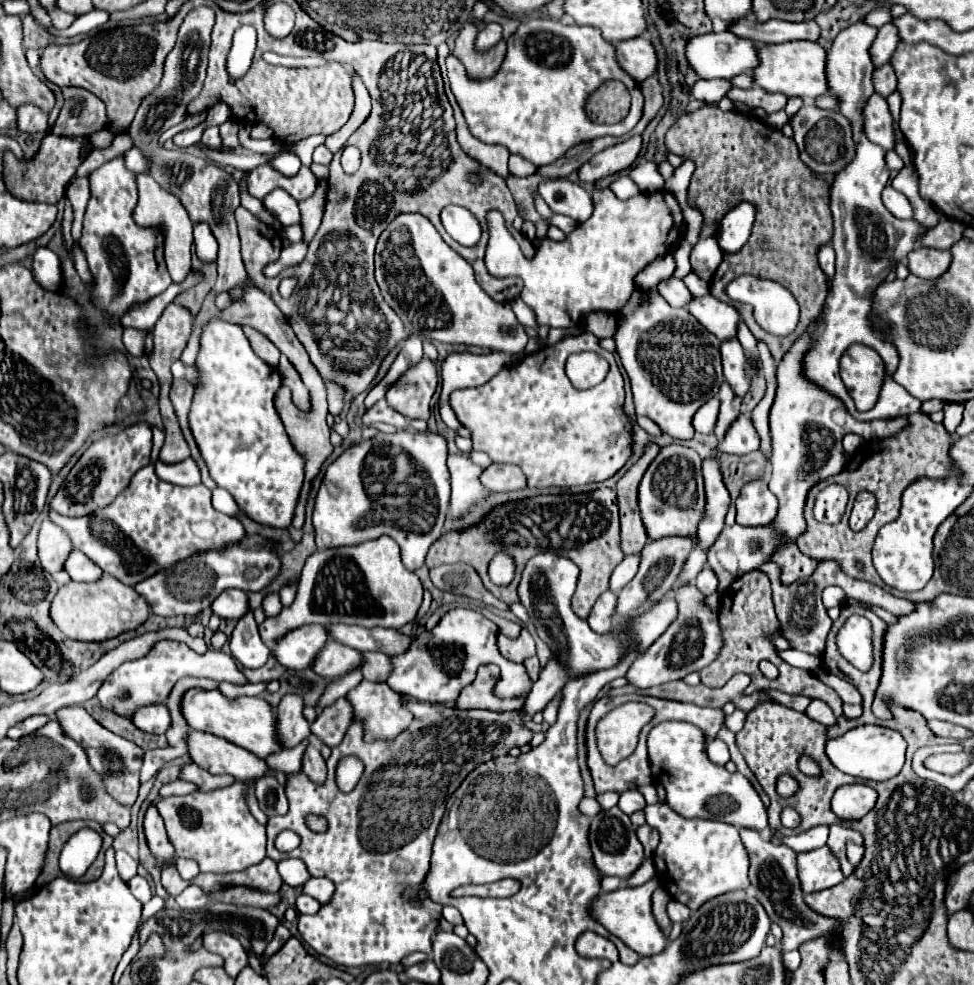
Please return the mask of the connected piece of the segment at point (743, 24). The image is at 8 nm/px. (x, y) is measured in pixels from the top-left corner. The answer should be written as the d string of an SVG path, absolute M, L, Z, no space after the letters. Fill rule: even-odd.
M743 18L735 22L729 30L741 38L751 38L761 44L783 44L783 42L793 42L793 40L817 42L821 36L821 28L815 20L811 22L783 22L783 20L757 22L755 18Z

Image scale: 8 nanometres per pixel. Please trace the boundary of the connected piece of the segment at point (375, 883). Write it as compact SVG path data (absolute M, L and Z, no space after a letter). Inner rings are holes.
M405 700L403 706L407 706L407 710L411 710L413 720L411 720L411 726L407 726L407 730L405 730L403 734L399 734L399 738L395 738L395 740L391 740L391 742L383 742L383 740L375 740L375 742L371 742L371 744L363 742L363 722L353 722L353 724L349 726L349 730L347 730L343 742L341 742L339 746L333 748L331 758L327 760L329 776L327 776L327 782L325 782L323 786L317 786L317 784L309 782L309 778L307 778L303 772L293 774L293 776L287 776L287 788L285 788L285 792L287 792L287 800L289 800L289 812L287 812L287 816L273 816L273 818L269 818L269 824L267 824L267 856L269 856L269 858L273 858L275 862L279 862L279 860L283 860L283 858L289 858L289 856L301 858L301 860L307 864L311 876L325 876L325 878L329 878L329 880L335 882L337 892L335 892L335 896L331 898L329 904L323 904L321 910L319 910L317 914L313 914L313 916L305 916L305 914L299 916L299 934L301 934L301 938L303 938L317 954L321 954L321 956L333 960L335 964L349 966L349 968L367 966L367 964L381 964L381 962L399 964L405 956L409 956L409 954L413 954L413 952L427 952L427 954L431 954L431 938L433 938L433 934L437 932L437 926L439 926L441 906L421 896L421 882L423 882L425 876L427 876L427 866L429 866L429 856L431 856L432 853L433 838L435 838L437 826L439 826L439 822L441 822L441 816L443 816L443 812L445 812L445 802L447 802L449 794L453 794L453 792L459 788L459 784L465 780L465 776L467 776L471 770L475 770L479 764L491 760L491 758L495 758L495 756L509 754L509 750L511 750L513 746L519 746L519 748L521 748L521 746L529 744L531 738L533 738L533 732L523 724L523 720L519 718L519 712L517 712L517 710L513 710L513 712L459 710L459 708L435 706L435 704L427 704L427 702L415 702L415 700ZM343 756L357 756L357 758L365 764L365 774L361 776L359 784L357 784L351 792L347 792L347 794L341 792L341 790L337 788L337 784L335 784L335 768L337 768L337 764L339 764L339 760L341 760ZM309 814L313 814L313 816L323 816L323 818L327 820L327 832L313 832L313 830L309 830L309 826L307 826L307 822L305 822L305 818L307 818ZM283 830L293 830L293 832L297 832L297 834L301 836L299 848L291 850L291 852L279 852L279 850L275 848L275 836L277 836L279 832L283 832Z

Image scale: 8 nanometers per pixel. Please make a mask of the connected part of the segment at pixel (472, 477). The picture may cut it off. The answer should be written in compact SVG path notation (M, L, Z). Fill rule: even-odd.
M449 454L447 458L447 468L451 472L451 516L453 520L463 518L469 508L487 498L491 490L487 490L481 482L479 476L483 474L483 468L473 464L469 456L463 454Z

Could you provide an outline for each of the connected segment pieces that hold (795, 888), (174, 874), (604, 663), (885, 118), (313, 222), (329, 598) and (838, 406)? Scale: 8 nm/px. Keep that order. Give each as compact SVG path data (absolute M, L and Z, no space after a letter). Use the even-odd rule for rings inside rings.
M741 830L741 840L749 852L751 858L751 868L749 868L749 880L751 886L757 890L757 900L769 914L769 918L781 926L783 930L783 940L781 948L783 952L799 948L807 940L815 940L821 936L837 936L843 932L843 920L837 918L827 918L815 910L811 910L805 900L803 892L799 886L797 878L797 854L783 844L775 844L763 834L755 830Z
M165 866L163 876L161 876L161 882L163 882L163 888L165 888L171 896L181 894L189 884L193 884L193 880L191 880L191 882L183 880L183 878L179 876L179 872L177 872L175 866Z
M541 552L527 562L521 584L519 584L521 604L527 608L531 622L537 628L539 638L549 646L551 654L559 662L565 662L565 666L569 670L569 680L617 666L625 658L625 654L631 650L631 646L637 646L639 654L641 654L667 630L667 626L677 616L677 602L673 598L665 598L665 600L657 602L655 606L643 610L637 616L623 618L617 626L613 626L611 632L599 636L597 632L593 632L589 628L587 620L577 618L577 614L573 614L573 610L571 610L571 596L575 592L577 576L579 576L579 568L569 558L557 556L553 552ZM573 618L579 620L579 624L577 624L579 630L575 630L575 626L571 626Z
M873 94L863 106L863 132L867 138L885 150L893 150L893 118L889 114L887 100L879 94Z
M319 182L317 192L311 198L299 202L303 240L307 244L311 242L321 224L325 208L325 192L327 192L327 184Z
M381 536L371 542L363 542L359 546L331 548L323 552L315 552L307 558L307 564L301 574L301 582L297 588L295 602L289 608L283 608L277 618L265 618L259 626L263 642L277 642L287 632L305 626L305 624L347 624L347 626L363 626L363 628L401 628L417 618L417 612L423 602L423 586L421 580L403 566L399 556L399 546L395 540Z
M815 322L795 342L791 352L779 362L779 366L777 366L779 386L777 386L777 396L771 406L771 414L769 414L769 426L771 426L771 438L773 438L773 454L771 454L773 470L771 470L769 488L779 498L779 518L785 518L785 520L801 518L801 528L779 530L781 534L787 534L787 536L799 536L805 530L803 508L805 508L809 490L817 482L821 482L829 476L835 476L845 468L847 456L845 456L845 450L841 444L845 434L853 432L853 434L863 436L865 440L873 440L873 438L879 440L879 438L895 436L897 432L901 432L909 426L907 416L901 416L901 418L895 418L889 422L887 420L859 422L845 410L845 406L843 406L843 402L839 402L839 398L823 392L819 386L815 386L813 382L803 378L801 358L811 346L813 326L815 326Z

